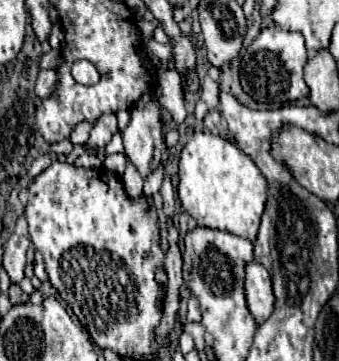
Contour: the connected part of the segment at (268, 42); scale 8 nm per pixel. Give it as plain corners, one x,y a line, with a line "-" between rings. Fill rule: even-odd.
266,27
262,33
254,39
254,43
248,47
242,71
240,71
240,83
242,89
256,99
258,103
274,103
274,105
286,105
290,101
308,97
308,85
304,83
302,69
308,61
304,37
300,33
292,33
280,27

